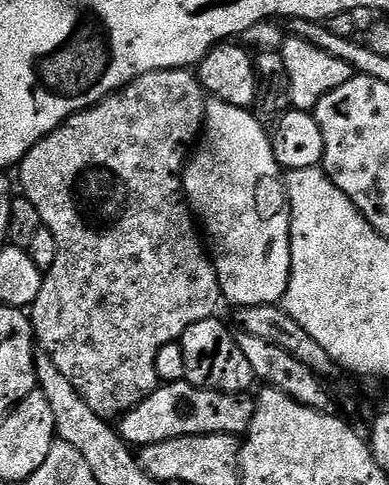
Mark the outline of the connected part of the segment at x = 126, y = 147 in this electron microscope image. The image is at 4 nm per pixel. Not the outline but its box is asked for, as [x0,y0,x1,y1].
[16,69,224,419]

